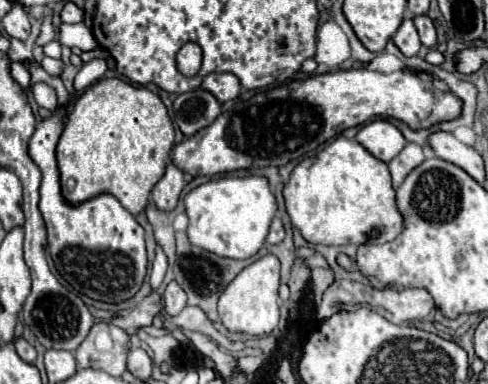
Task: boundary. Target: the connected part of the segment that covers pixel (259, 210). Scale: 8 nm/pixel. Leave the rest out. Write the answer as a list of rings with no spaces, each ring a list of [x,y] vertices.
[[[221,177],[195,187],[185,197],[185,209],[191,243],[223,257],[249,259],[265,243],[271,219],[277,213],[277,201],[269,189],[267,177]]]

